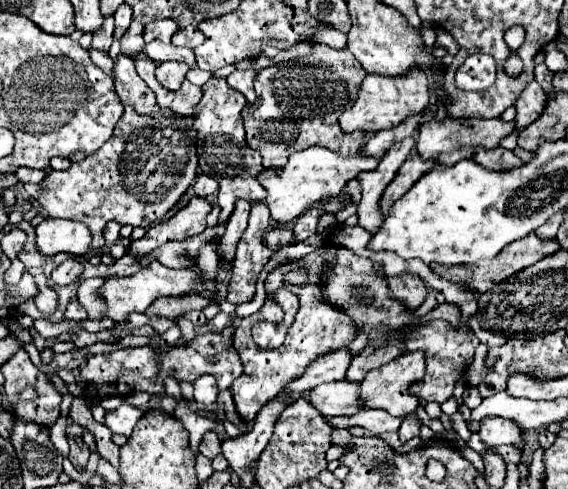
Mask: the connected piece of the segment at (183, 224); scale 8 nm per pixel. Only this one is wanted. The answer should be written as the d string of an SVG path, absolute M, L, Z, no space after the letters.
M192 198L186 208L166 222L160 222L146 230L144 238L132 242L138 246L138 254L150 254L154 248L162 246L168 240L186 240L206 230L206 214L212 206L204 198Z

